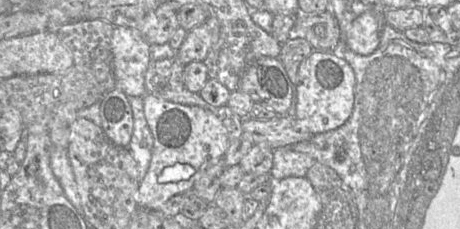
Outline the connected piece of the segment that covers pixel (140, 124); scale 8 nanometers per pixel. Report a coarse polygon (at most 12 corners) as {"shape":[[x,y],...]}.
{"shape":[[128,96],[133,132],[127,148],[141,182],[150,166],[154,140],[142,97]]}

